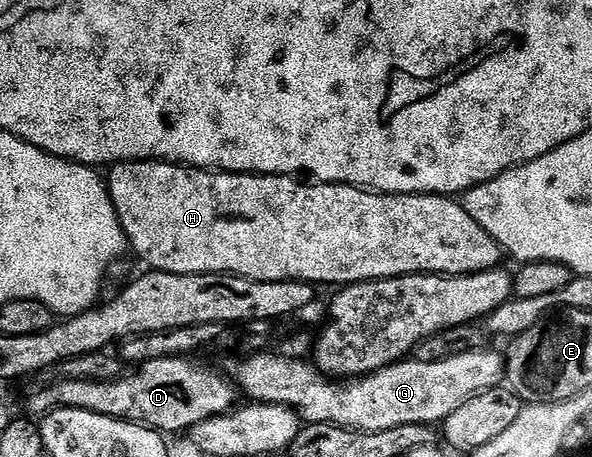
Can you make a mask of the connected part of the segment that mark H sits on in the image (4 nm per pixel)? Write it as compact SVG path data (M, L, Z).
M148 160L145 162L116 162L105 178L113 206L127 233L132 251L136 250L151 270L166 274L236 274L254 282L310 282L342 288L352 282L377 282L381 278L403 278L406 274L476 274L494 270L505 258L505 251L465 212L462 201L441 194L380 194L364 190L362 186L346 184L314 184L302 186L302 181L285 174L225 174L210 170L197 170L174 162Z

